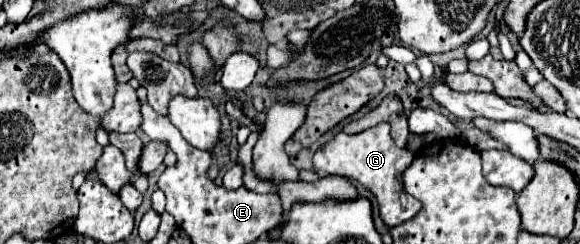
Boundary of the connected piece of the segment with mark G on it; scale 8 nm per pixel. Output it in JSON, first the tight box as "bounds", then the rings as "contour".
{"bounds":[312,123,422,227],"contour":[[[380,123],[376,127],[370,127],[354,135],[346,135],[344,131],[340,131],[326,145],[322,145],[312,157],[312,165],[318,175],[324,175],[324,173],[344,175],[368,187],[378,199],[380,217],[388,227],[396,227],[414,219],[418,211],[422,209],[420,201],[414,199],[410,193],[406,193],[402,187],[402,171],[406,171],[412,161],[414,161],[414,153],[410,149],[406,147],[402,149],[394,145],[388,123]]]}

